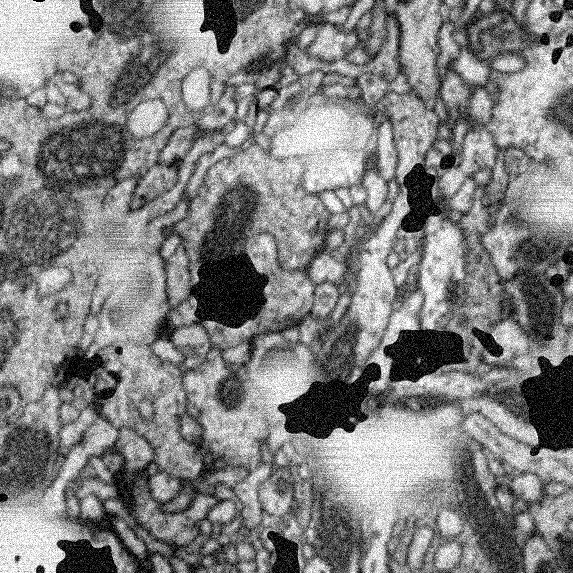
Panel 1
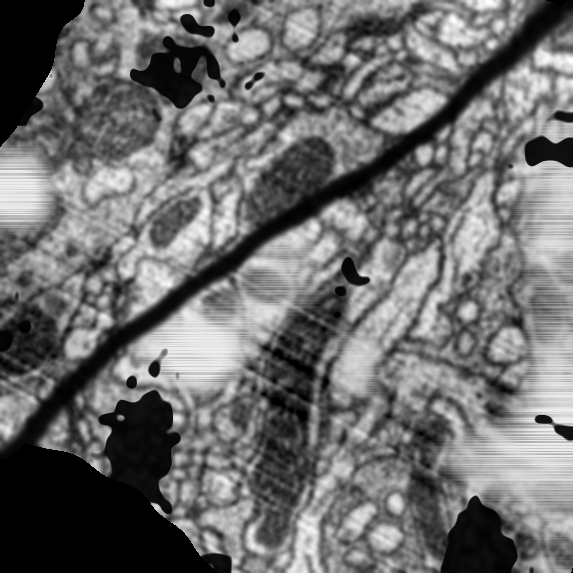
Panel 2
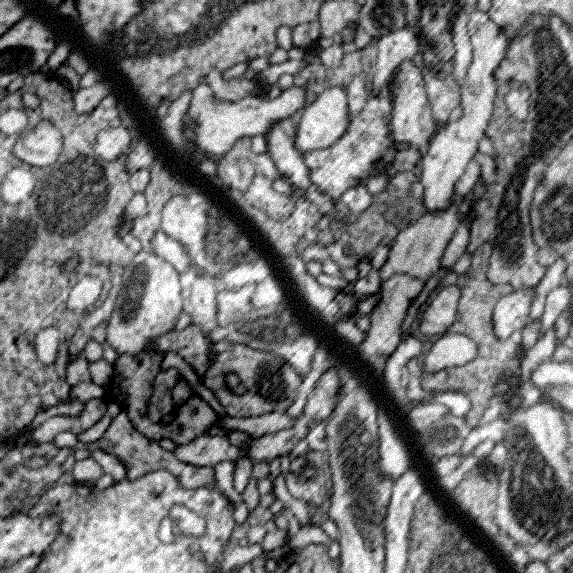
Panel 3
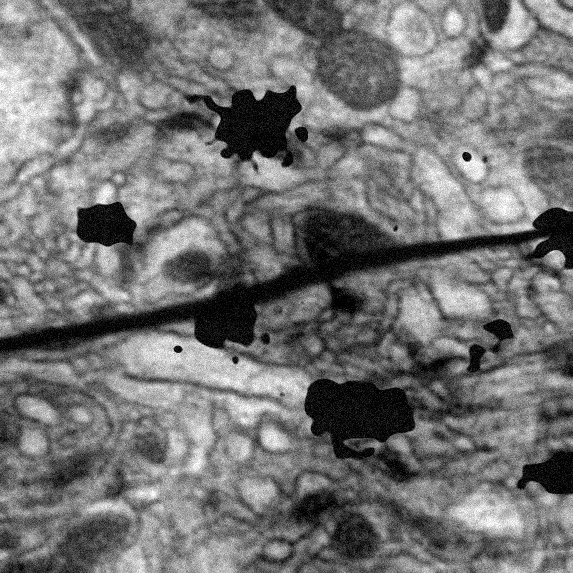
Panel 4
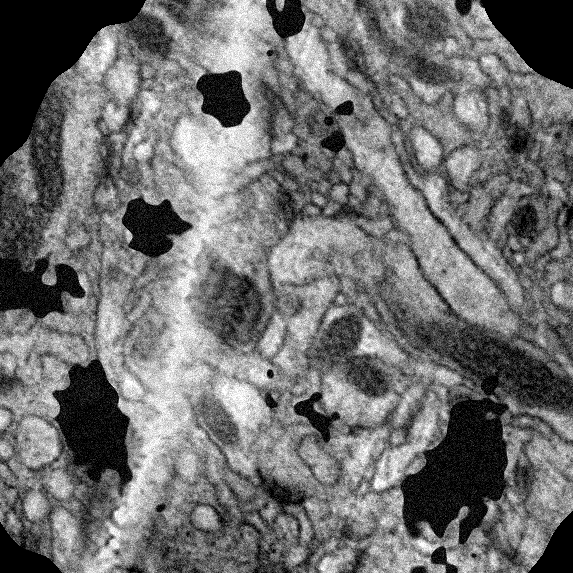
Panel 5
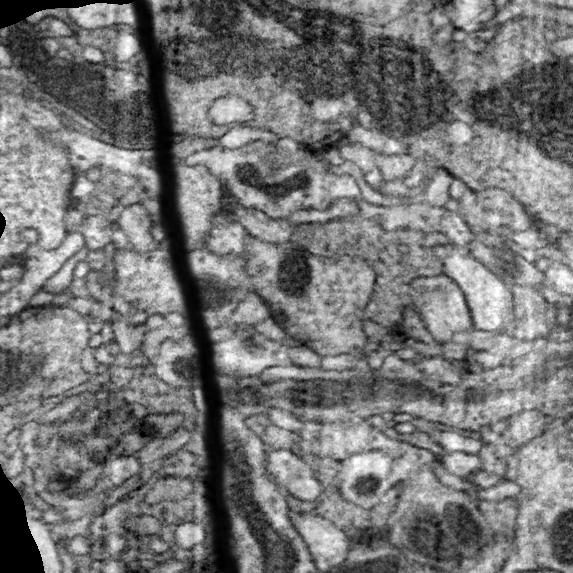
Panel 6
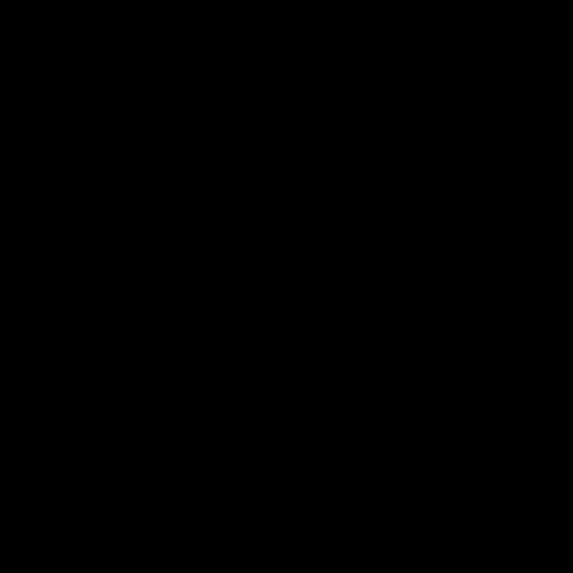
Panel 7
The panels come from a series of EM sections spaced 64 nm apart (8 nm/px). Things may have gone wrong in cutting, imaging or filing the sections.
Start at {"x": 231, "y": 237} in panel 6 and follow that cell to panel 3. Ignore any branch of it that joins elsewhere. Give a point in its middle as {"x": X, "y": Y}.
{"x": 233, "y": 303}

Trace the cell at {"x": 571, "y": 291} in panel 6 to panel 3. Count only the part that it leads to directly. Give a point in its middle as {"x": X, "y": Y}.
{"x": 336, "y": 13}

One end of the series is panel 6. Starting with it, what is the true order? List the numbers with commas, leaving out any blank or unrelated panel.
6, 1, 2, 4, 5, 3

